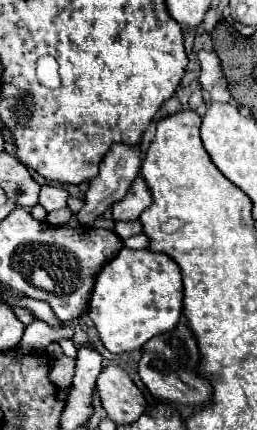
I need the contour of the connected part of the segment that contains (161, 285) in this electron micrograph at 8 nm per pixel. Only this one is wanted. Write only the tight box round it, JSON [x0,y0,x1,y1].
[89,248,183,352]

